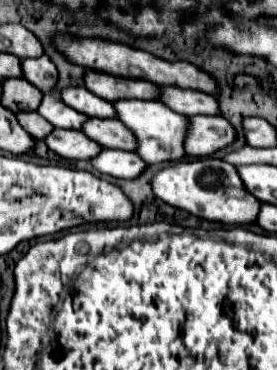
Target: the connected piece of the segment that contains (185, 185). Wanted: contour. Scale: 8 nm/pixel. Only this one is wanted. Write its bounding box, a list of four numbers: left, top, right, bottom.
[151,158,261,224]

